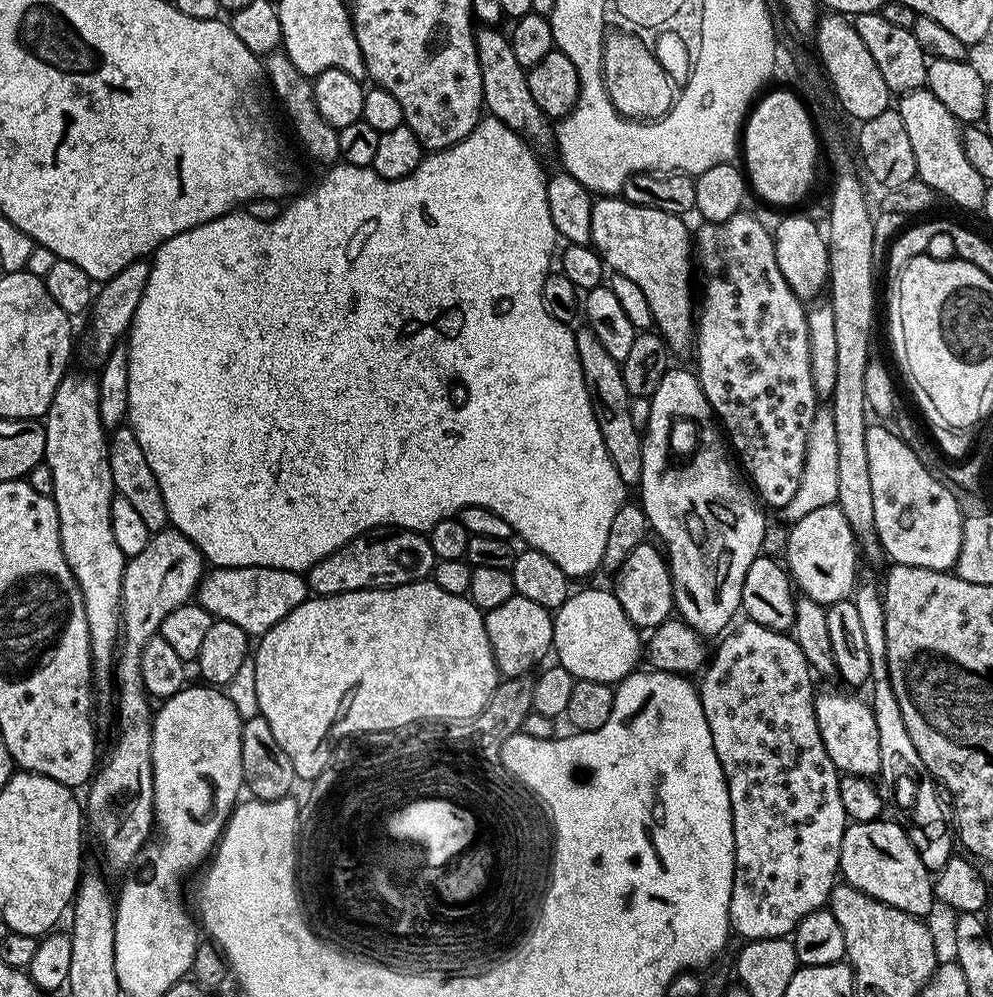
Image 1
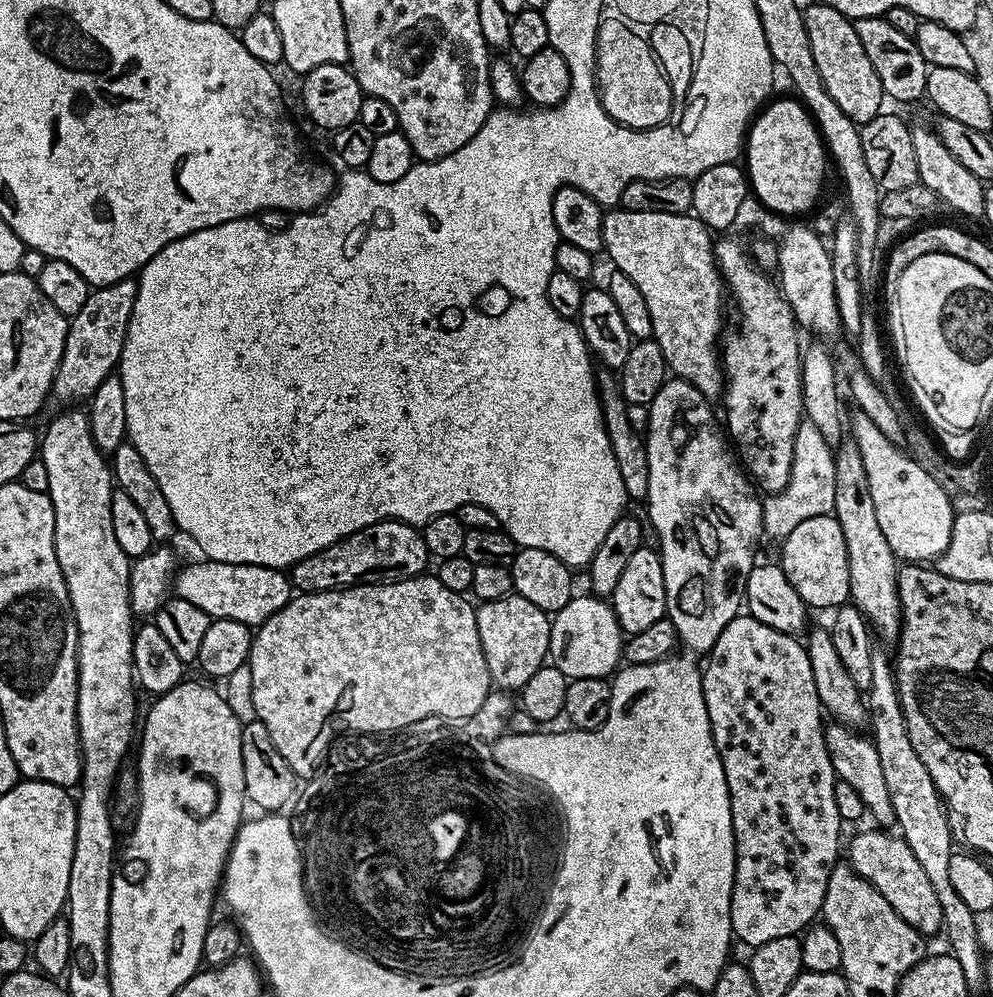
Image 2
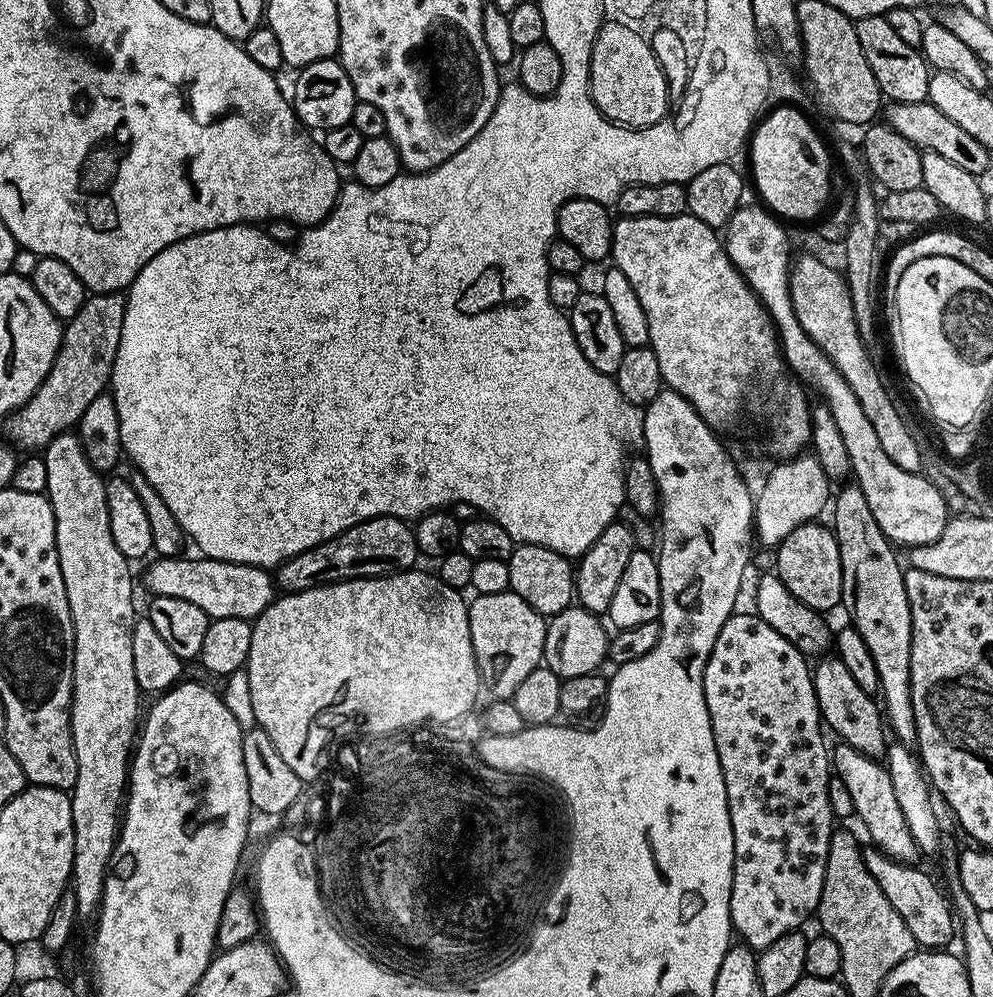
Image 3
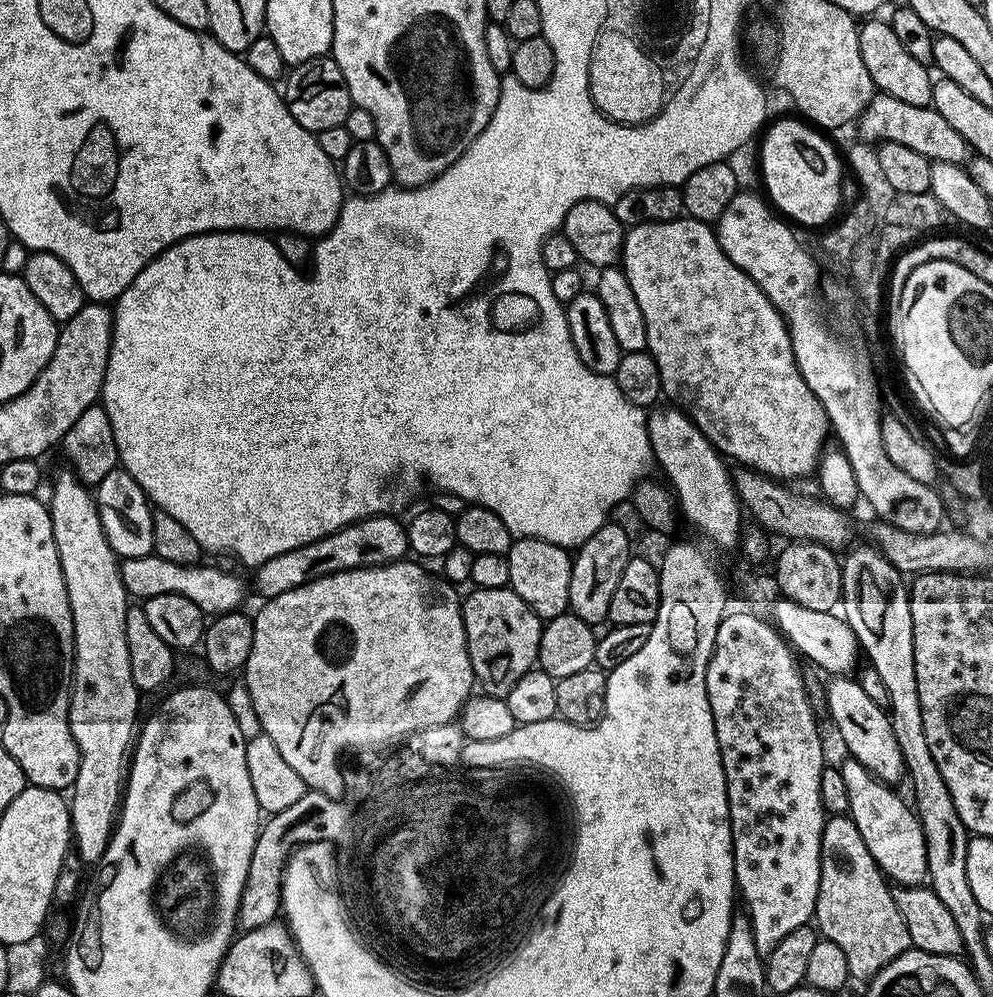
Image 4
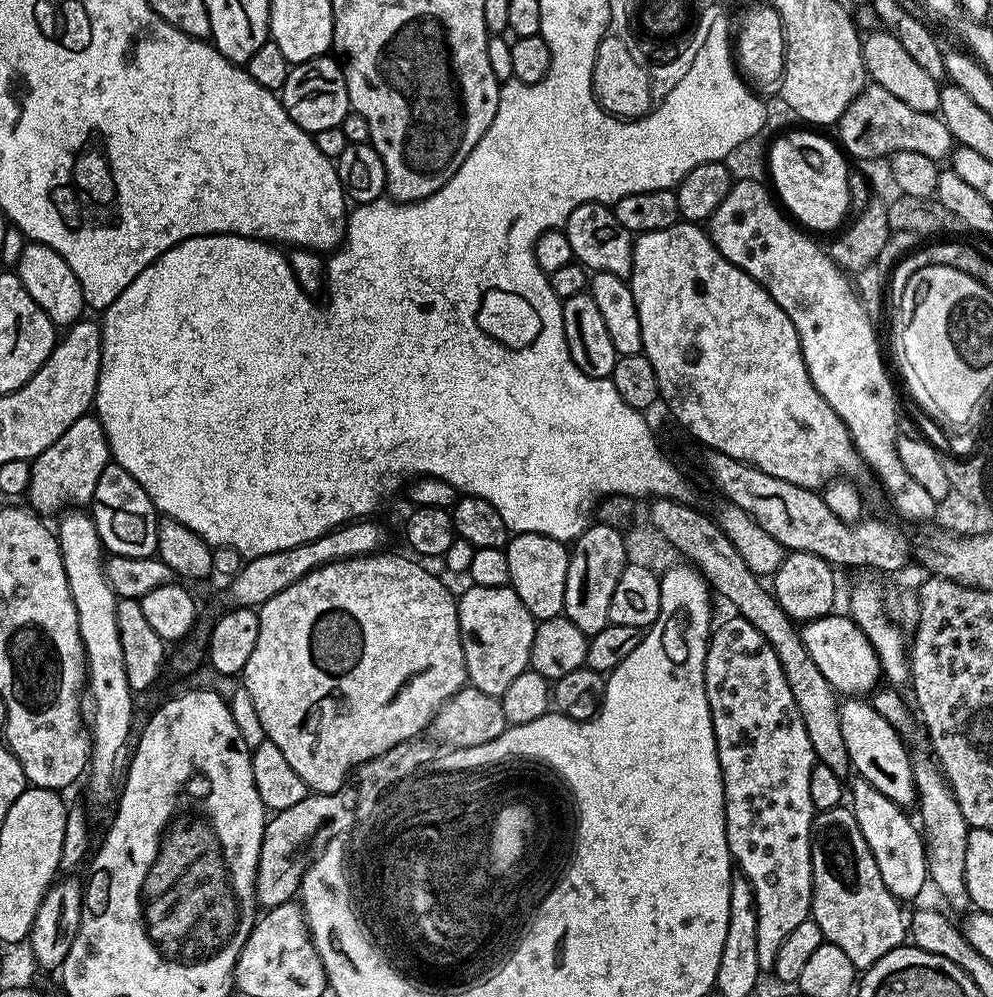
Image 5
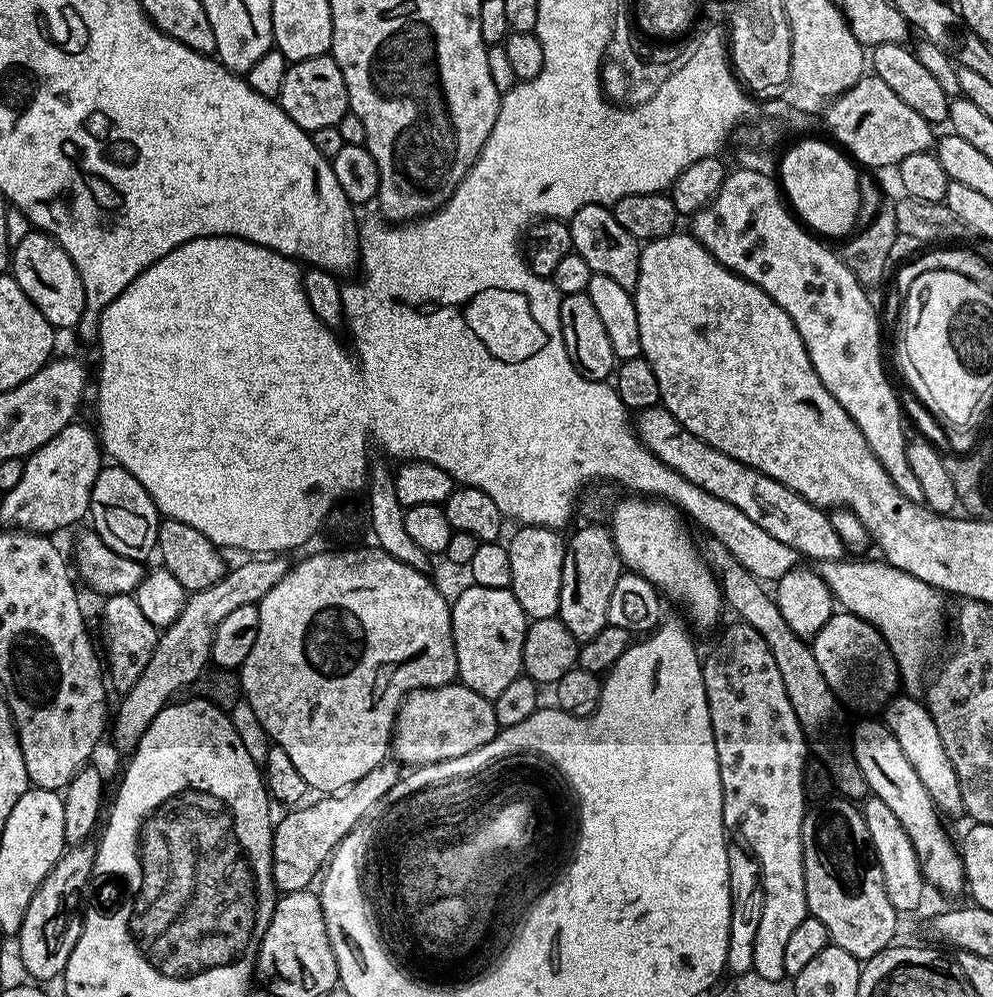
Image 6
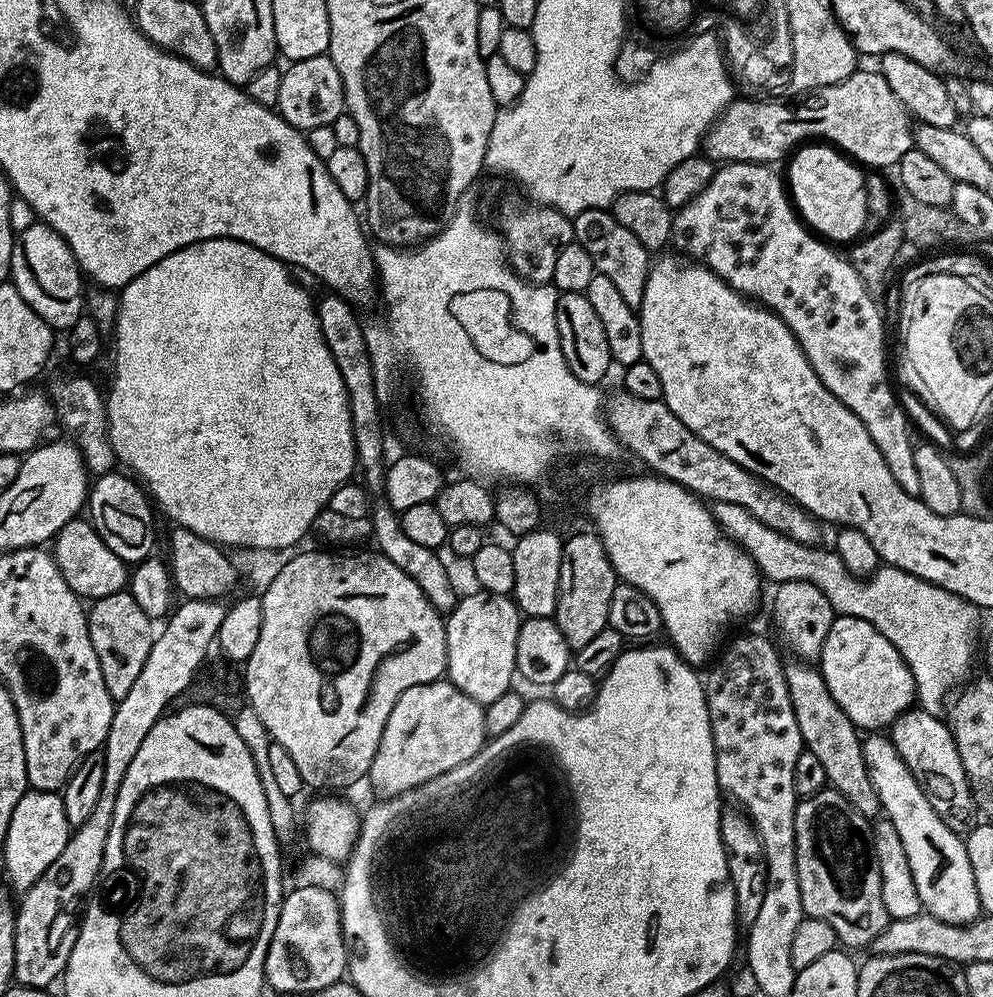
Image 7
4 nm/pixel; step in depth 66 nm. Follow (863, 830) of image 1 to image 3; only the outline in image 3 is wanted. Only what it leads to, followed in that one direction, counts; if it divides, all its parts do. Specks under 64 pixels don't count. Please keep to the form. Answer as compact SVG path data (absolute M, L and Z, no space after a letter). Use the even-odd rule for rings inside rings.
M879 850L871 851L864 852L866 870L870 870L874 882L878 882L878 886L882 886L882 894L886 894L886 902L890 902L890 906L894 906L894 910L898 910L902 922L906 922L906 930L910 930L910 934L916 940L917 945L924 950L940 950L948 946L952 940L952 931L954 933L957 931L958 924L954 919L954 909L945 889L943 887L940 889L922 869L912 868L916 866L909 866L898 860L891 860L886 853Z

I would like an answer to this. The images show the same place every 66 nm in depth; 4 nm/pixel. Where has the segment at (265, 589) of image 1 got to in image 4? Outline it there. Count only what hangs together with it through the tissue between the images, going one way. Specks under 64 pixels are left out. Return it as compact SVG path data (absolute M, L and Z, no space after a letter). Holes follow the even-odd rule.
M155 554L120 560L122 582L126 586L129 597L143 602L150 598L158 598L158 594L182 594L182 598L190 598L194 606L198 606L206 614L223 614L235 612L244 600L244 584L232 572L223 572L220 568L211 568L205 562L179 564L166 562L166 558Z

